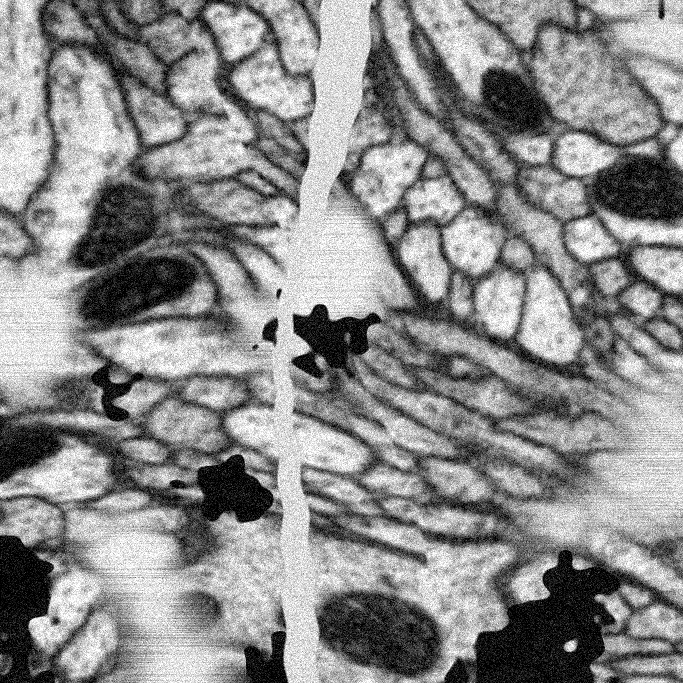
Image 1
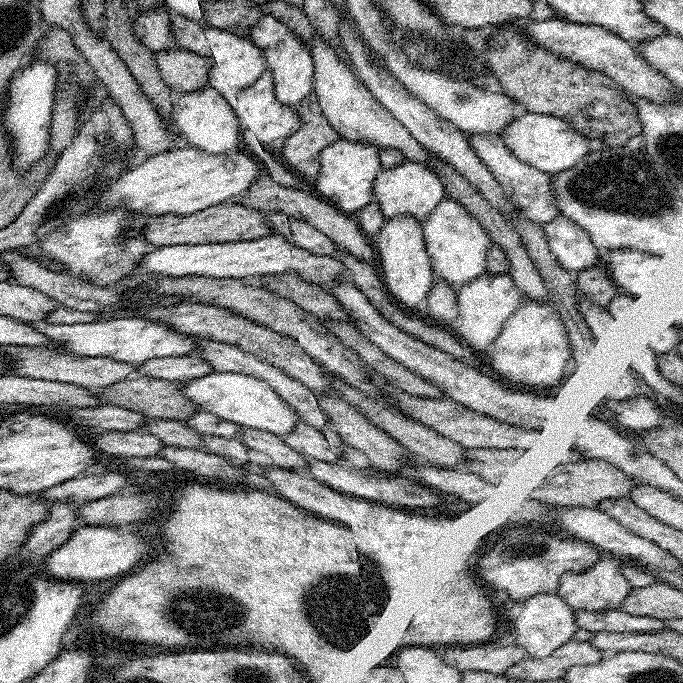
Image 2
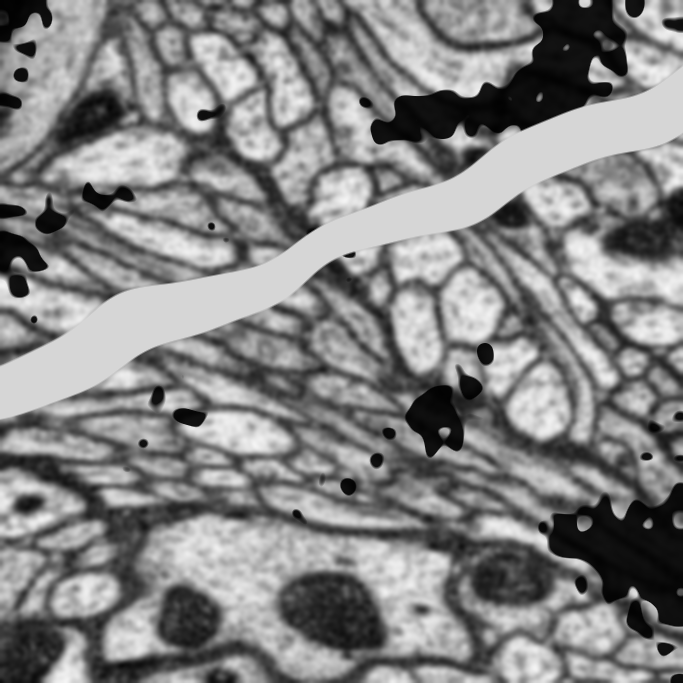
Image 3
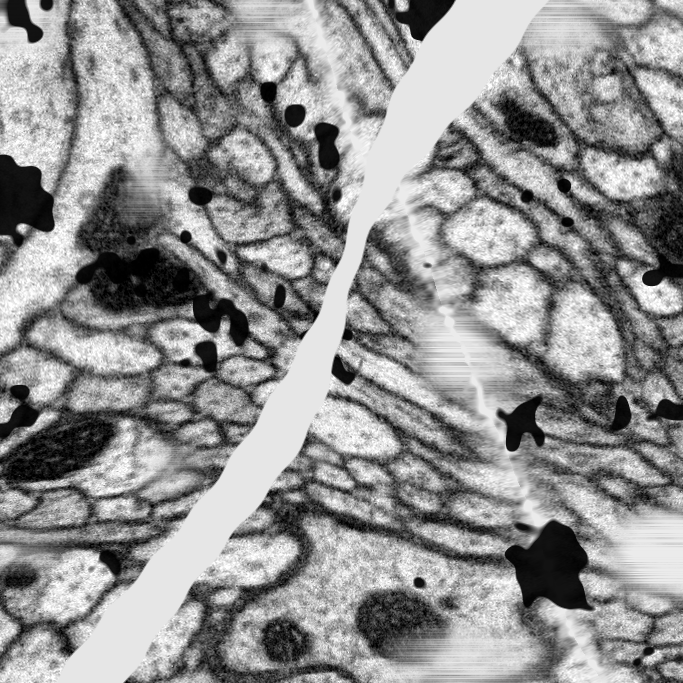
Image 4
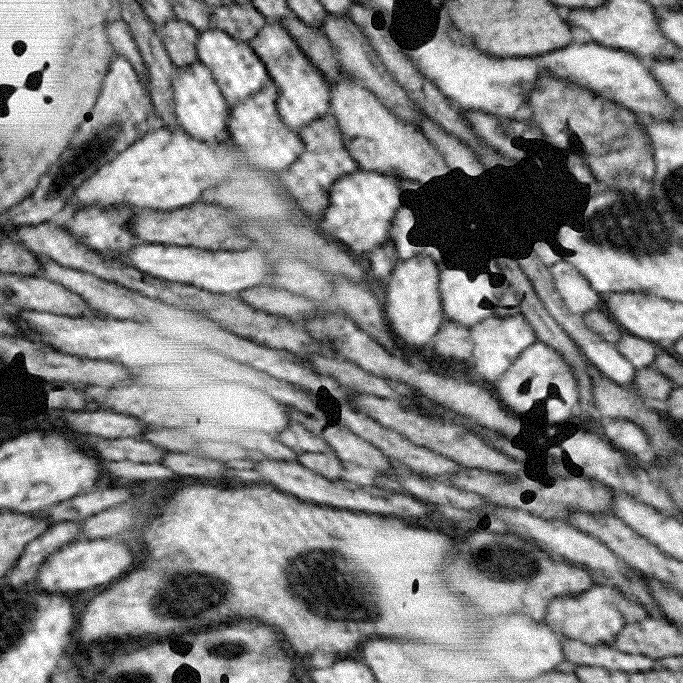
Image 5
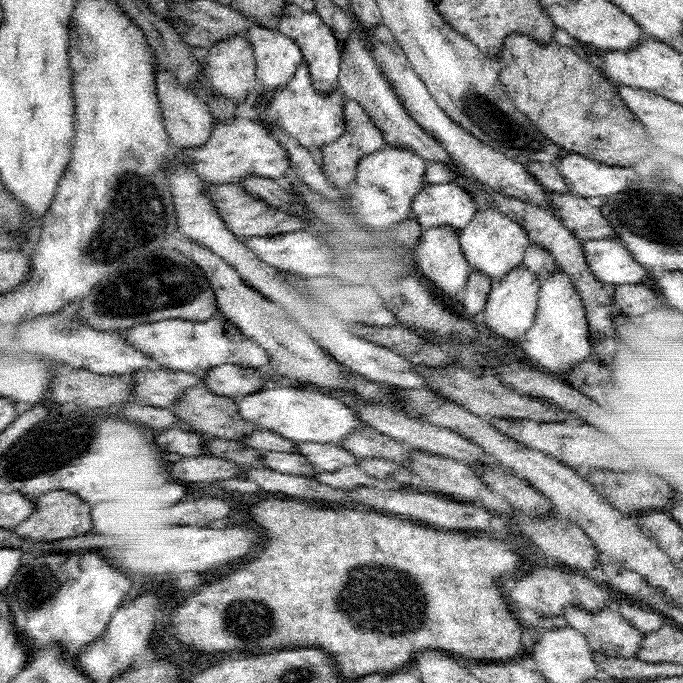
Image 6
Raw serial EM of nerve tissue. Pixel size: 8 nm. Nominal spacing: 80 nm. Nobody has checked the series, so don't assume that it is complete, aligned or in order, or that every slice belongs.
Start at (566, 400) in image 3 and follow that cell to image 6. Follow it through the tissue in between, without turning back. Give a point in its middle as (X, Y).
(559, 339)

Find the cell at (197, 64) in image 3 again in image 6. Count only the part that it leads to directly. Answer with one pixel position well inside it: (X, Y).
(278, 57)

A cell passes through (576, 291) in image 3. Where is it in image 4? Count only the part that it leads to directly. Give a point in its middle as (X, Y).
(653, 291)

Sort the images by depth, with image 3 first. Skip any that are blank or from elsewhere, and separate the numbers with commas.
3, 5, 2, 1, 6, 4

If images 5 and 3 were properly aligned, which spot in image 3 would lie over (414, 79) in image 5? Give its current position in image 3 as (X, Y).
(394, 68)

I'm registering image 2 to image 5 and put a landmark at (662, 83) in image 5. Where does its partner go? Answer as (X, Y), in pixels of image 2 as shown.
(635, 56)

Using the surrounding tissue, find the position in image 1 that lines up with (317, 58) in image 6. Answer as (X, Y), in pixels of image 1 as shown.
(294, 28)

